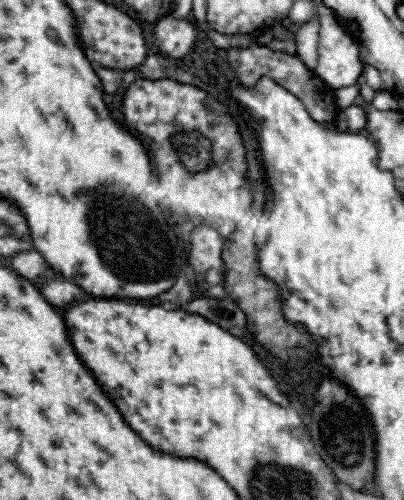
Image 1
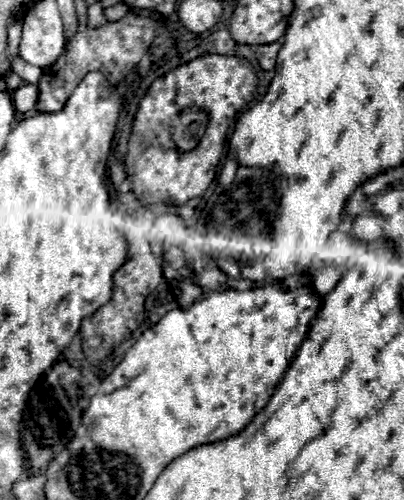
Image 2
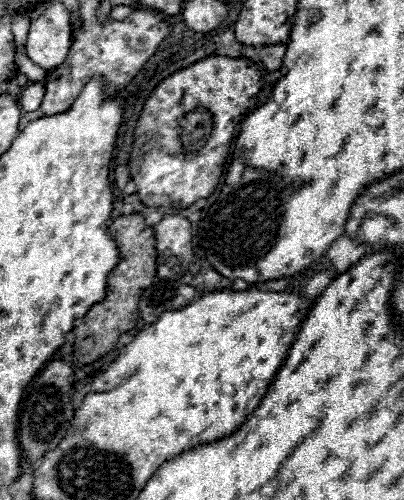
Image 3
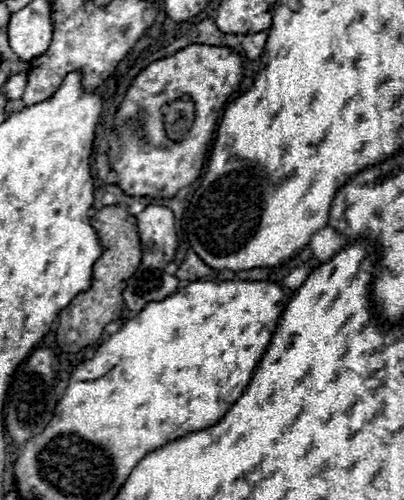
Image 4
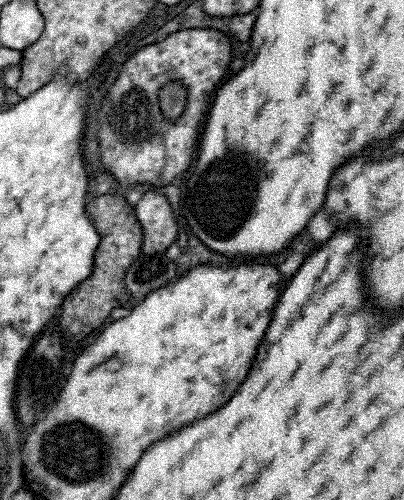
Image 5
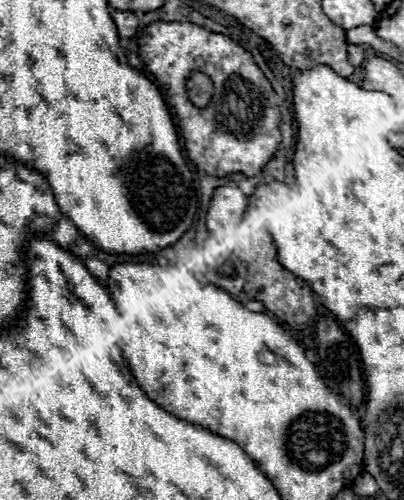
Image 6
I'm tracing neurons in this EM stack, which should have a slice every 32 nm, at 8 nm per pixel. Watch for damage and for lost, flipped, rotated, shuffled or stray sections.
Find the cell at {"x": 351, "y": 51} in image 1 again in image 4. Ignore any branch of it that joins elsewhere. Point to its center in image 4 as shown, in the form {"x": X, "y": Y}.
{"x": 30, "y": 34}

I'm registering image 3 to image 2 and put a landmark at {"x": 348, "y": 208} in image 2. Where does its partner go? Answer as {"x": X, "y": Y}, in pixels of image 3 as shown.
{"x": 355, "y": 209}

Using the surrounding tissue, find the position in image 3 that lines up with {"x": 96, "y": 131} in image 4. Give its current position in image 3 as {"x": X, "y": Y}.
{"x": 113, "y": 143}

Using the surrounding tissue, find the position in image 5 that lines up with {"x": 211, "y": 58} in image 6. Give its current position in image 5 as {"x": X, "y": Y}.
{"x": 158, "y": 69}

